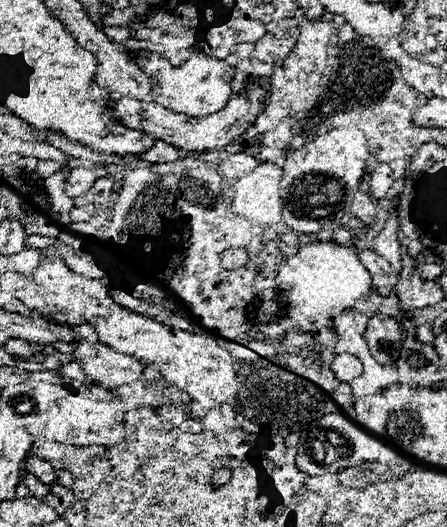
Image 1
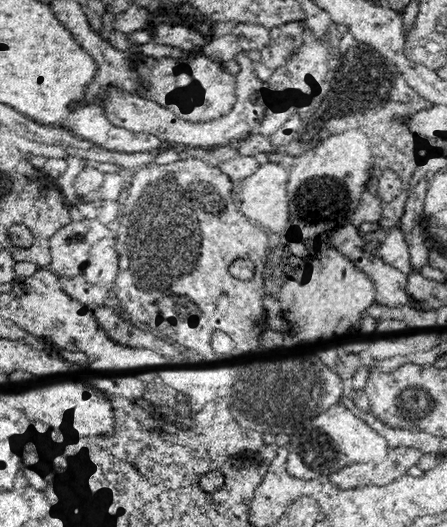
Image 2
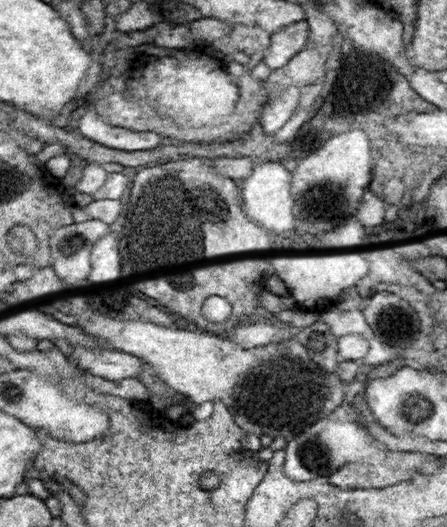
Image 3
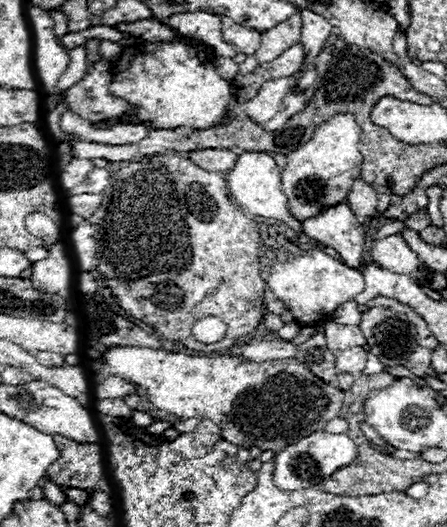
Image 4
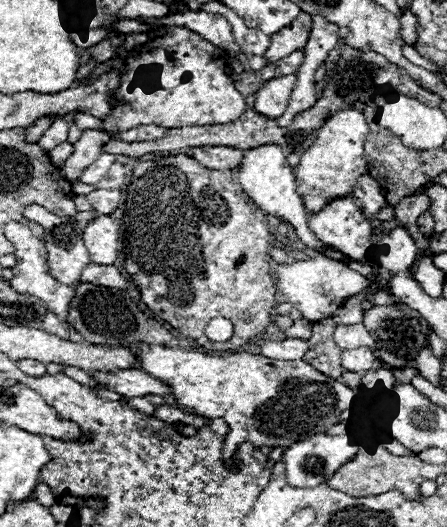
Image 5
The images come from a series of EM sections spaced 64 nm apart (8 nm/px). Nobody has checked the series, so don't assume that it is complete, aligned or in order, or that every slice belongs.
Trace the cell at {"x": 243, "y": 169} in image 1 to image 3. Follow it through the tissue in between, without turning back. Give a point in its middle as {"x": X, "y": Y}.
{"x": 233, "y": 168}

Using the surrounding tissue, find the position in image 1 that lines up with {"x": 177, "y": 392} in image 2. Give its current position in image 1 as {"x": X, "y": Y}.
{"x": 185, "y": 394}

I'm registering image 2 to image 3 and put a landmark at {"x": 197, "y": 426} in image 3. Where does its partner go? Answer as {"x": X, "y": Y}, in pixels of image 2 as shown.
{"x": 199, "y": 427}

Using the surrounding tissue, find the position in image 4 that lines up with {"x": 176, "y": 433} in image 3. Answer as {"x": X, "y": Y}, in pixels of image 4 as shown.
{"x": 157, "y": 448}

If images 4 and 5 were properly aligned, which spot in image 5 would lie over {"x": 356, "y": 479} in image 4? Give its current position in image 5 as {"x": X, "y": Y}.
{"x": 363, "y": 478}

